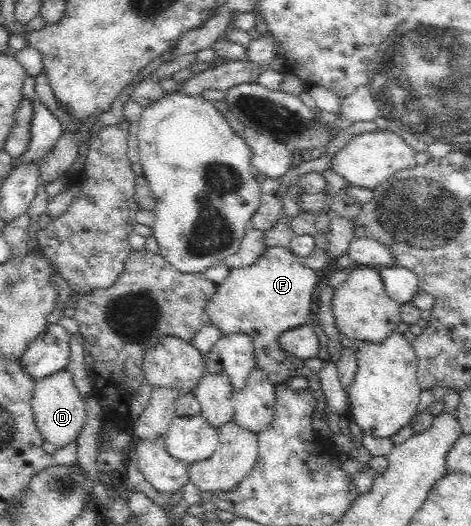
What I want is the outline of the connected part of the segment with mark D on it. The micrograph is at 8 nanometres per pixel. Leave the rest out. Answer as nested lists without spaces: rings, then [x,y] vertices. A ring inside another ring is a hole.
[[[67,369],[35,382],[32,411],[43,440],[57,448],[75,442],[86,423],[86,403],[75,386],[74,375]]]

